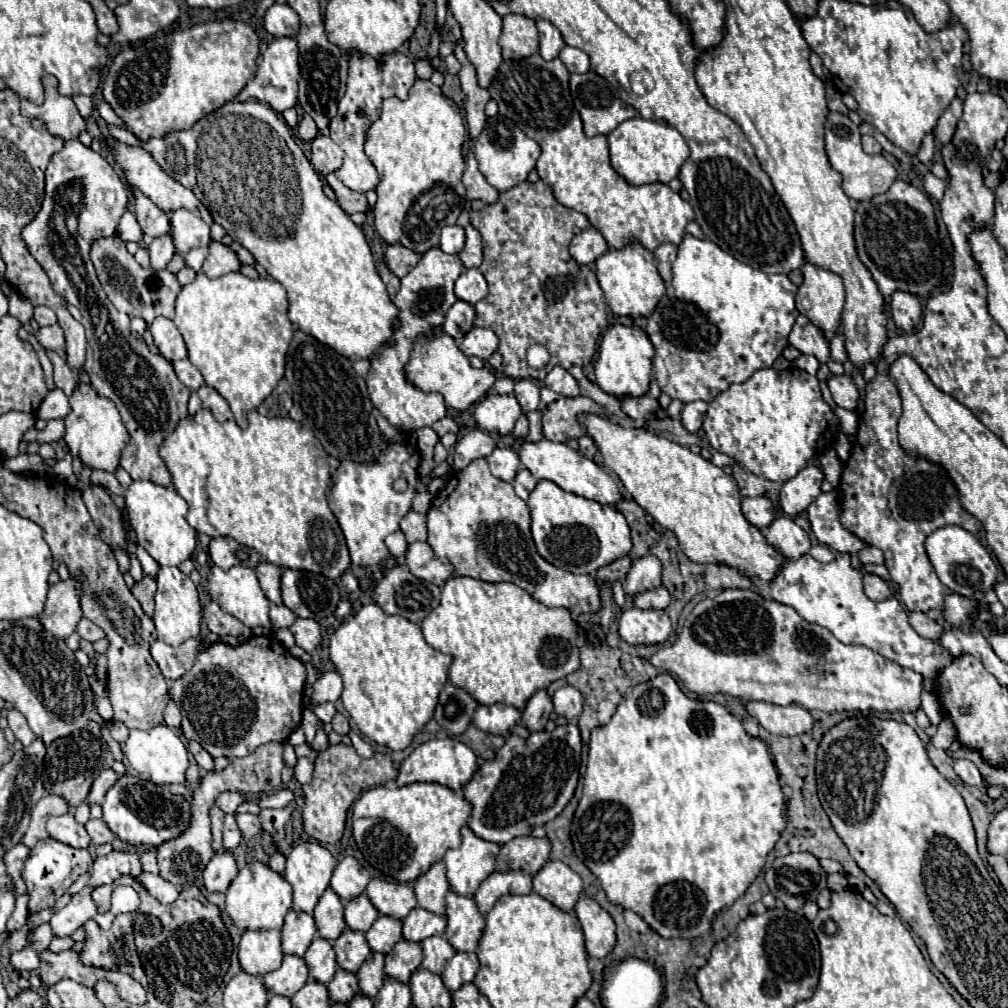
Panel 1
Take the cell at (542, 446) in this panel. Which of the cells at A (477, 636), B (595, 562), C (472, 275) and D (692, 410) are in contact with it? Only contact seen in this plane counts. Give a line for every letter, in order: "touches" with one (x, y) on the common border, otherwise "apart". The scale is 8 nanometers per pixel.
A: apart
B: touches (575, 493)
C: apart
D: apart

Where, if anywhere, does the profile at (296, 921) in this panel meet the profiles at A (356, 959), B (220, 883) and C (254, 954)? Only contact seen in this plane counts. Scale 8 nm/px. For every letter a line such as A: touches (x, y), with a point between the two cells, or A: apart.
A: apart
B: apart
C: touches (281, 943)

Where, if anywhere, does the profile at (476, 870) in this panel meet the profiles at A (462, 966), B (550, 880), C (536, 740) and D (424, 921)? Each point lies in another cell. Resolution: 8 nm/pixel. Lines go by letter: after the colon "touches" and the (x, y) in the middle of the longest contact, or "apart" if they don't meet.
A: apart
B: apart
C: touches (481, 837)
D: apart

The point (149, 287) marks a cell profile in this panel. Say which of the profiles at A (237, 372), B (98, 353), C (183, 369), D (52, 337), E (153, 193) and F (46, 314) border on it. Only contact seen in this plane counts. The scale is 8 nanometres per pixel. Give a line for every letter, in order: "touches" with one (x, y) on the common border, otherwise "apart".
A: touches (174, 303)
B: touches (99, 279)
C: apart
D: apart
E: apart
F: apart

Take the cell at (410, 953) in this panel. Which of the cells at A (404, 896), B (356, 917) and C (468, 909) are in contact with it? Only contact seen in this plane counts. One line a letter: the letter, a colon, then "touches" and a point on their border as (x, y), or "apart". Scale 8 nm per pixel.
A: apart
B: apart
C: apart

